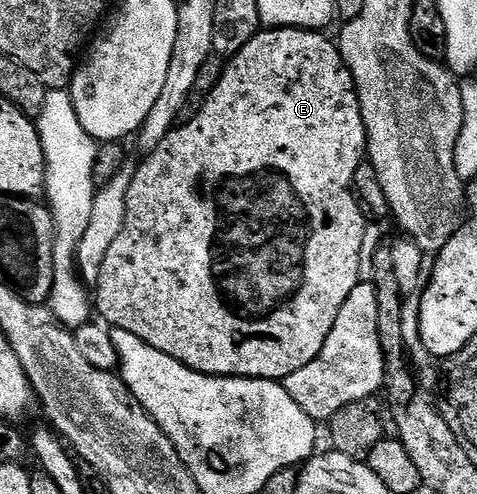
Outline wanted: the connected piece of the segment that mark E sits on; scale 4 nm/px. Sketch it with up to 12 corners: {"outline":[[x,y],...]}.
{"outline":[[268,28],[131,173],[94,308],[282,382],[361,283],[360,93]]}

